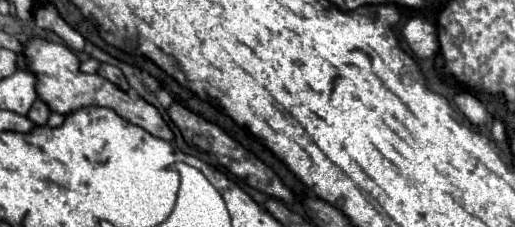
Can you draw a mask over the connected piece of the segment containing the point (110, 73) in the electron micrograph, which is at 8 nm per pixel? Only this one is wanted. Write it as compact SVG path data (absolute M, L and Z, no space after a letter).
M100 64L100 68L98 68L98 76L106 78L106 80L118 84L122 90L134 94L134 92L130 90L130 86L128 86L128 82L126 82L126 78L124 78L124 74L122 74L120 68L116 68L116 66L112 66L112 64Z

